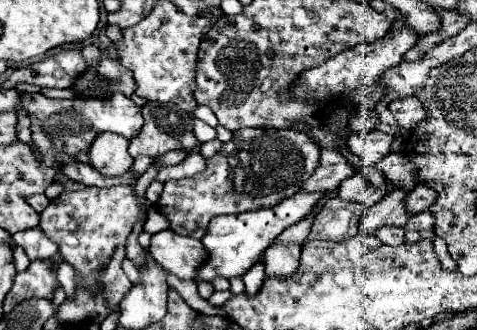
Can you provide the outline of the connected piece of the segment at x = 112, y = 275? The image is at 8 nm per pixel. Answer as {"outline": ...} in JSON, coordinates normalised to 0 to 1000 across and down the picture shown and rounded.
{"outline":[[[247,748],[222,809],[222,833],[214,839],[214,852],[222,858],[222,906],[231,924],[231,942],[256,912],[256,900],[277,876],[277,852],[268,845],[268,833],[256,821],[256,791],[260,791],[260,748]]]}

